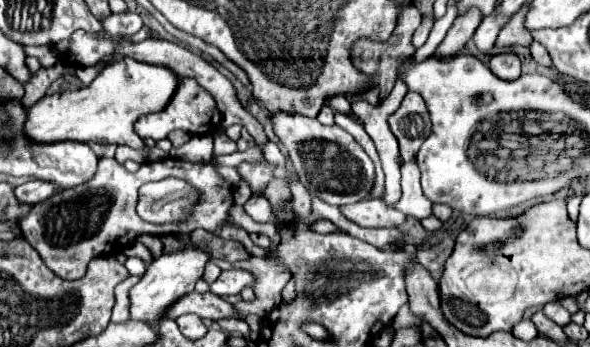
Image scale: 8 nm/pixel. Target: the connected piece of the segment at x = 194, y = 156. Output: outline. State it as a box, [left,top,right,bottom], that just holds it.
[171,135,213,163]

